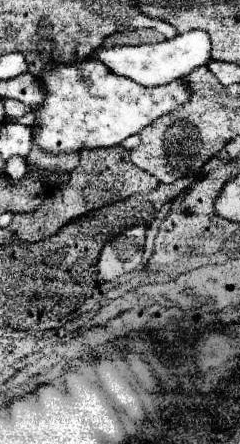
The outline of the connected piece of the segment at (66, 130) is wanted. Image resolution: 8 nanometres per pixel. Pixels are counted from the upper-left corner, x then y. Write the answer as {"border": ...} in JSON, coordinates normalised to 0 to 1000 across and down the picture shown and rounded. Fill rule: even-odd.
{"border":[[[383,133],[325,146],[233,146],[192,155],[175,169],[175,200],[192,218],[175,241],[150,245],[158,295],[142,318],[208,345],[475,331],[792,223],[783,191],[750,178],[725,182],[725,191],[608,200],[525,173],[475,173],[417,137]]]}

